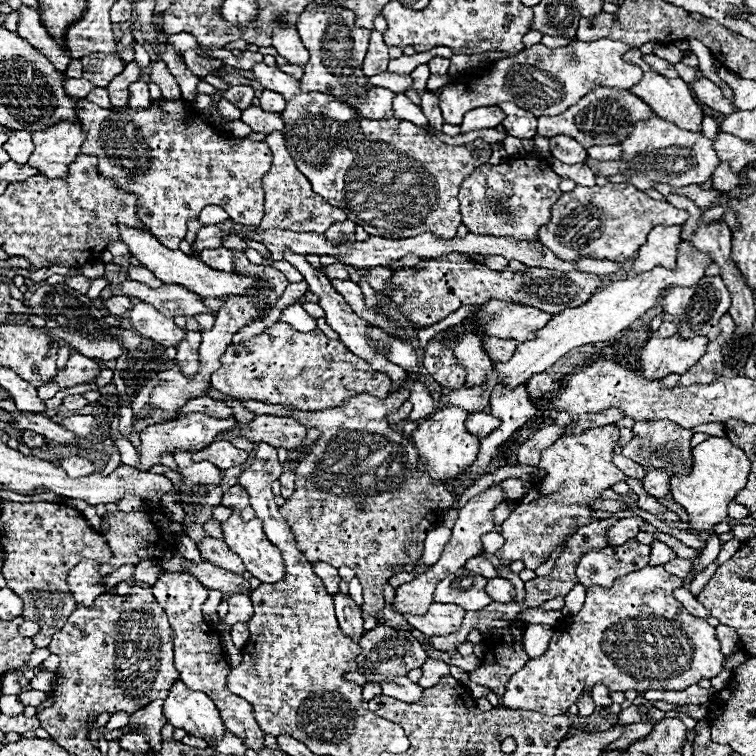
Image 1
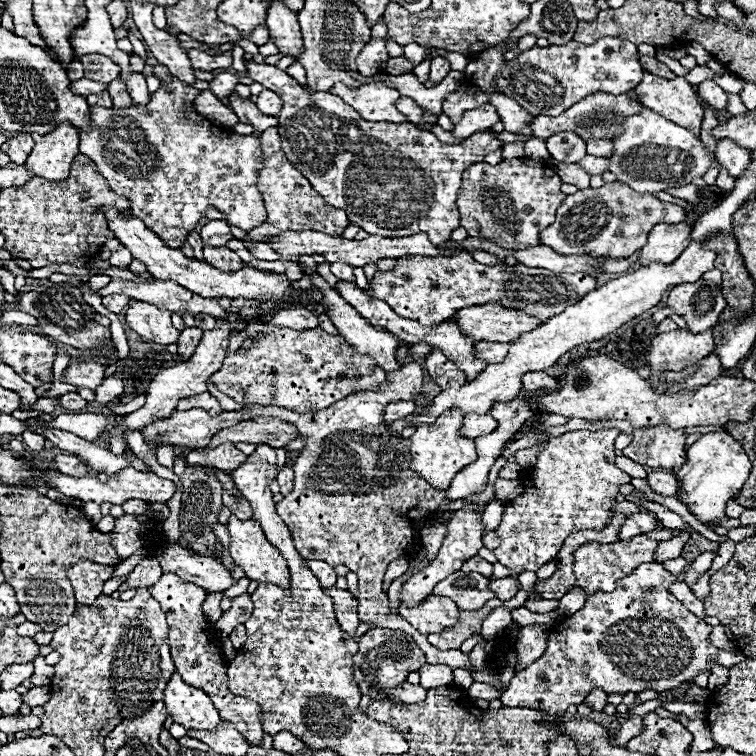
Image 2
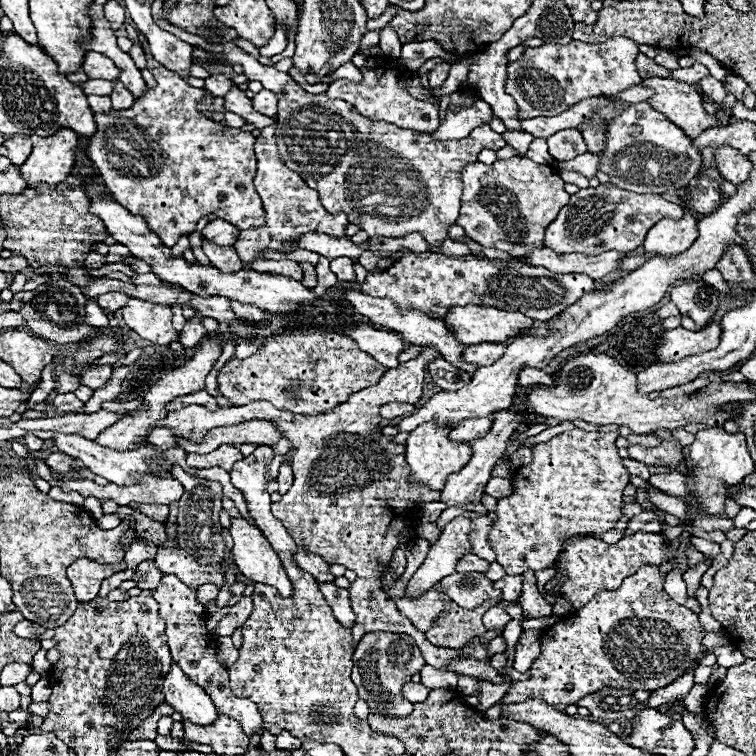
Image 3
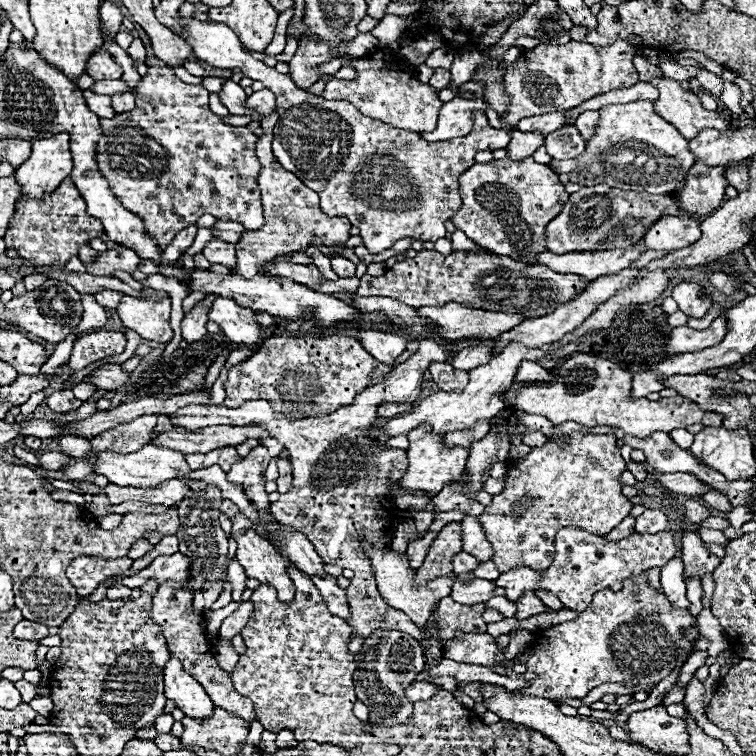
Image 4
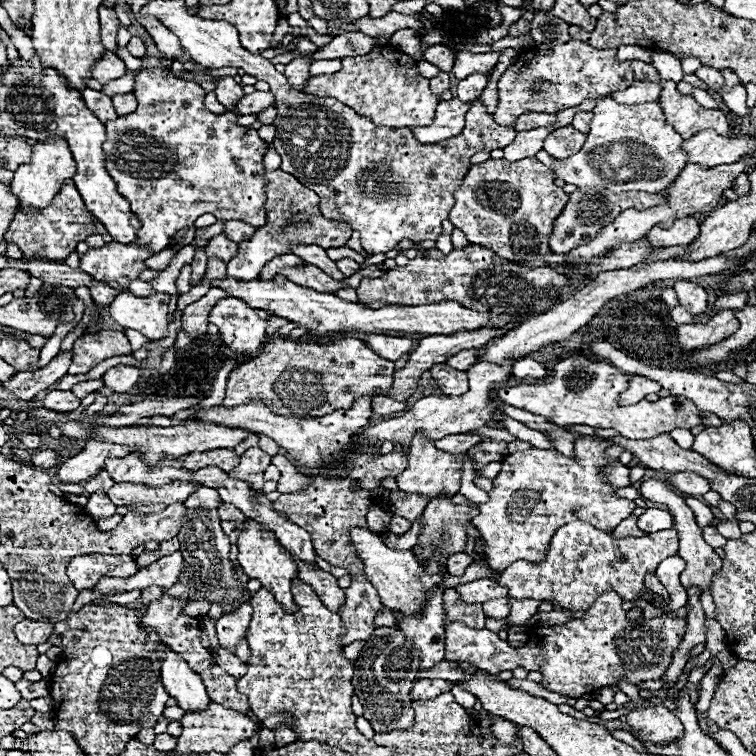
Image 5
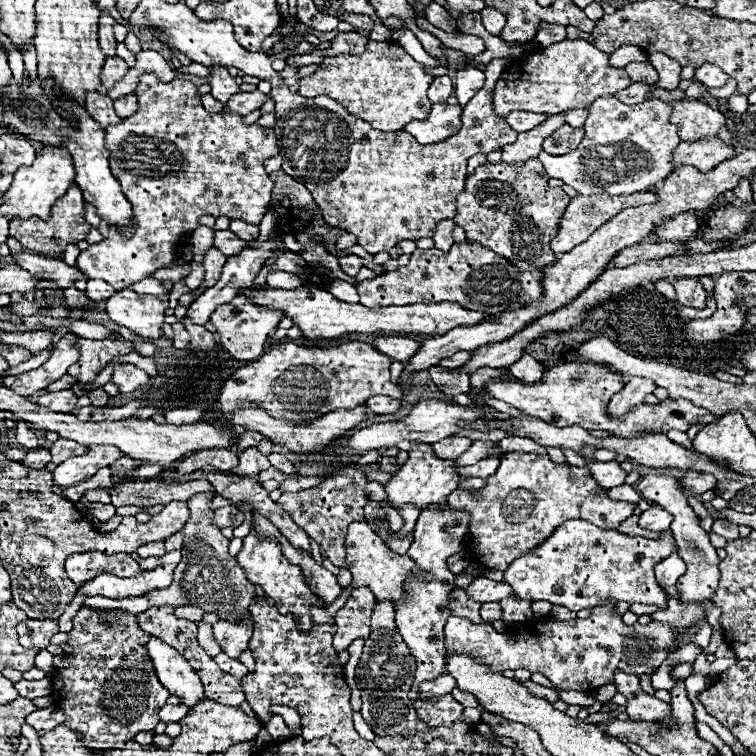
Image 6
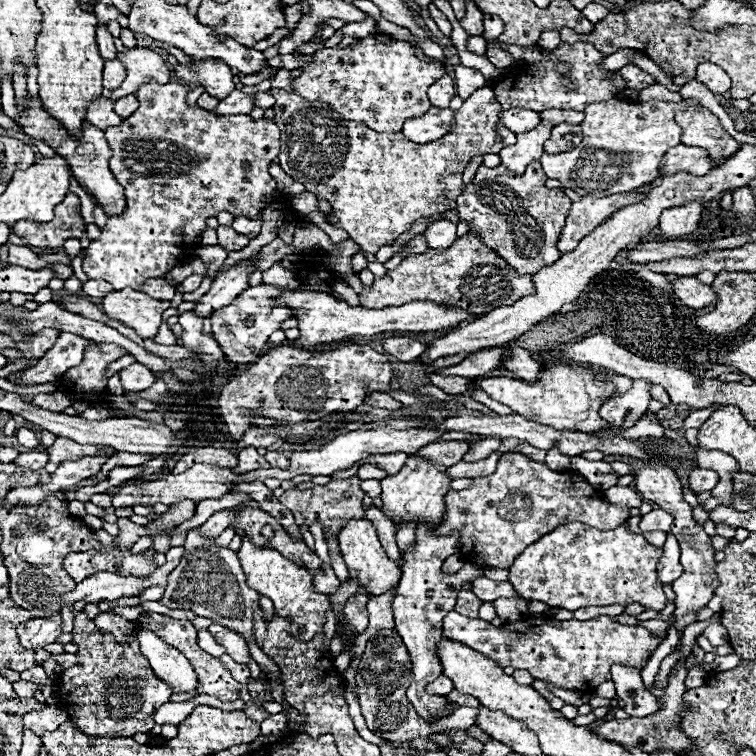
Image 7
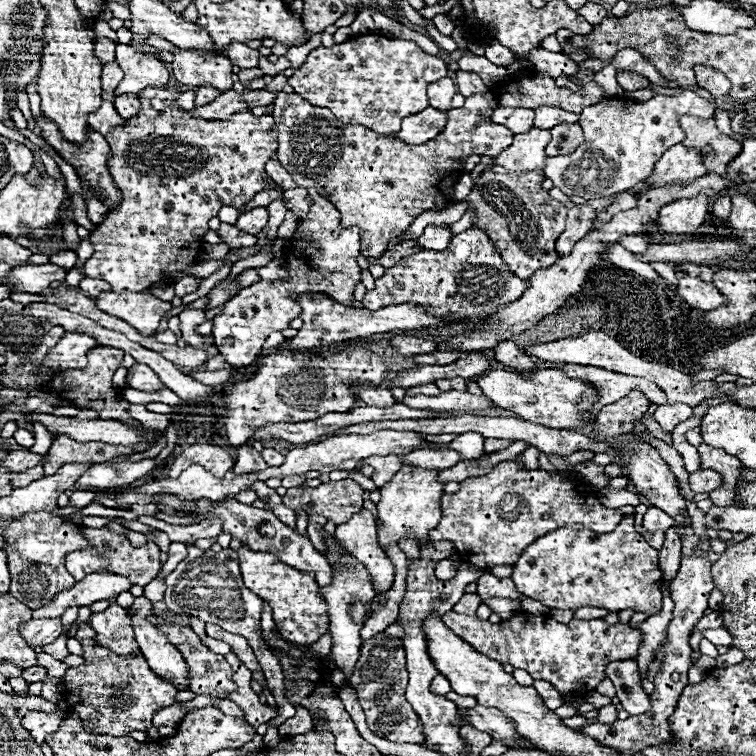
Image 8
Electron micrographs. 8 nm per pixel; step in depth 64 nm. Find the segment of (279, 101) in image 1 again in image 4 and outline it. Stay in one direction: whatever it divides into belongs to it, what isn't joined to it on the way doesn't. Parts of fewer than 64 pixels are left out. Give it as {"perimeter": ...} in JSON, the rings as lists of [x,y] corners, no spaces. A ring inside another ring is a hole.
{"perimeter":[[[266,88],[260,90],[260,92],[254,92],[252,96],[246,98],[246,108],[248,110],[256,110],[262,116],[270,114],[276,108],[276,96]]]}

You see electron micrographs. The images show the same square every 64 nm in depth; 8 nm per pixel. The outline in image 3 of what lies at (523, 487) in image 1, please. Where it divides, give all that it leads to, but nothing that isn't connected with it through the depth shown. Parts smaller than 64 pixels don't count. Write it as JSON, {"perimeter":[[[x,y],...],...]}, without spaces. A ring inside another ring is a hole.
{"perimeter":[[[490,478],[486,484],[486,494],[494,496],[494,498],[502,498],[502,496],[510,494],[510,490],[512,490],[512,486],[510,486],[508,478]]]}

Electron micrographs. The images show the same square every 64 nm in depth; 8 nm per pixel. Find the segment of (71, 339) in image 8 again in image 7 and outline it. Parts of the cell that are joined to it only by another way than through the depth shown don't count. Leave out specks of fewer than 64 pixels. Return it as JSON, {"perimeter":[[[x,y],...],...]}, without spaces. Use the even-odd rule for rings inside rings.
{"perimeter":[[[62,332],[56,344],[44,354],[44,358],[38,360],[34,368],[28,368],[24,374],[20,374],[22,384],[20,386],[30,386],[30,384],[46,384],[46,382],[56,382],[60,376],[74,368],[80,366],[84,360],[84,350],[90,344],[90,340]]]}

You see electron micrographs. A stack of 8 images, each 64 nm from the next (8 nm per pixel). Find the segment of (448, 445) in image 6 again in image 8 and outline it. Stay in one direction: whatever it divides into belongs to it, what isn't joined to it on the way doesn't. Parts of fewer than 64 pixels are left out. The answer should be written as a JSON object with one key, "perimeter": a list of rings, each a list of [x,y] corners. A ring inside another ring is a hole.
{"perimeter":[[[448,448],[442,450],[414,450],[410,454],[402,456],[402,464],[410,464],[416,468],[426,468],[426,470],[446,470],[452,468],[460,462],[460,454]]]}

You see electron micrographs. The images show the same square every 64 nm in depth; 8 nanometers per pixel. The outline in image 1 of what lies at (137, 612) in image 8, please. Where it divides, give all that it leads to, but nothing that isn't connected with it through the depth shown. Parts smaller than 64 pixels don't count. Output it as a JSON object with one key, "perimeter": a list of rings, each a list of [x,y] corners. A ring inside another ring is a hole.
{"perimeter":[[[176,680],[168,690],[164,716],[174,728],[182,728],[190,736],[220,738],[226,732],[214,702],[204,692],[186,688],[182,680]]]}

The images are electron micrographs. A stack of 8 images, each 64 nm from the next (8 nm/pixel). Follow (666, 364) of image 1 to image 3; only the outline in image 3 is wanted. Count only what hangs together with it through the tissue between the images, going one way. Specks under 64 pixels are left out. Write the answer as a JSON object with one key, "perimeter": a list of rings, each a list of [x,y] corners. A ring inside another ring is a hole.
{"perimeter":[[[712,322],[700,332],[690,332],[686,328],[674,328],[664,332],[662,342],[656,350],[658,362],[678,362],[688,354],[702,354],[720,344],[720,322]]]}

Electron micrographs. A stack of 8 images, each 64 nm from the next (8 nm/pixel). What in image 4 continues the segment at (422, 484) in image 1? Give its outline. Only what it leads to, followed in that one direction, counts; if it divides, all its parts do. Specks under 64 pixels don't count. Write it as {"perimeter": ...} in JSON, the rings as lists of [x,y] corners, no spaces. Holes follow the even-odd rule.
{"perimeter":[[[434,338],[420,340],[420,348],[406,362],[396,364],[392,372],[384,378],[384,382],[366,388],[354,398],[350,406],[342,406],[334,414],[294,418],[272,410],[272,406],[266,400],[252,400],[244,402],[238,408],[190,404],[186,408],[180,408],[176,414],[170,414],[170,422],[186,430],[200,430],[204,426],[216,426],[216,424],[250,426],[252,422],[264,426],[264,430],[268,430],[272,438],[284,444],[294,468],[294,488],[282,494],[278,502],[272,502],[270,512],[278,518],[280,524],[304,532],[326,564],[354,570],[354,578],[346,588],[350,606],[350,616],[346,622],[350,624],[352,634],[358,638],[368,638],[368,634],[382,628],[382,630],[404,630],[420,640],[422,638],[420,628],[412,624],[406,618],[406,614],[400,614],[400,610],[390,608],[382,600],[374,582],[370,560],[360,546],[360,538],[366,538],[368,542],[382,548],[390,546],[394,538],[392,520],[398,518],[398,510],[390,510],[396,504],[388,484],[390,482],[398,484],[400,478],[404,476],[404,470],[408,468],[406,452],[398,448],[388,450],[388,466],[386,466],[384,450],[372,450],[372,448],[384,448],[384,444],[366,432],[370,432],[370,426],[378,420],[376,406],[380,406],[382,402],[418,400],[422,374],[428,370],[432,362],[444,362],[448,360],[448,354],[454,356],[464,346],[480,346],[480,344],[482,340],[444,340],[444,342]]]}

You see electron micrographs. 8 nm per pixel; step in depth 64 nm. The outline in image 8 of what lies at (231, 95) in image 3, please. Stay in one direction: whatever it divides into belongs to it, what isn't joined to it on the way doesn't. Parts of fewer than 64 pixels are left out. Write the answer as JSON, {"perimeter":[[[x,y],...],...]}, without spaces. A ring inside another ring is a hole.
{"perimeter":[[[178,50],[172,60],[172,74],[180,84],[204,86],[210,84],[224,92],[232,88],[232,64],[224,56],[214,56],[198,50]]]}

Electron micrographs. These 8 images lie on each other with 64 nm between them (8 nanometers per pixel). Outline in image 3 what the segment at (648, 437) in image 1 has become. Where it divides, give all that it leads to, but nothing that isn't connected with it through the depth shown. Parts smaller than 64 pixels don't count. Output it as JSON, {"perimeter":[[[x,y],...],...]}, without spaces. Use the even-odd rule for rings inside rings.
{"perimeter":[[[656,430],[656,436],[662,438],[662,444],[656,448],[644,448],[644,446],[630,446],[630,458],[636,462],[642,462],[646,466],[664,466],[664,464],[676,464],[682,458],[682,446],[672,438],[670,430]]]}

